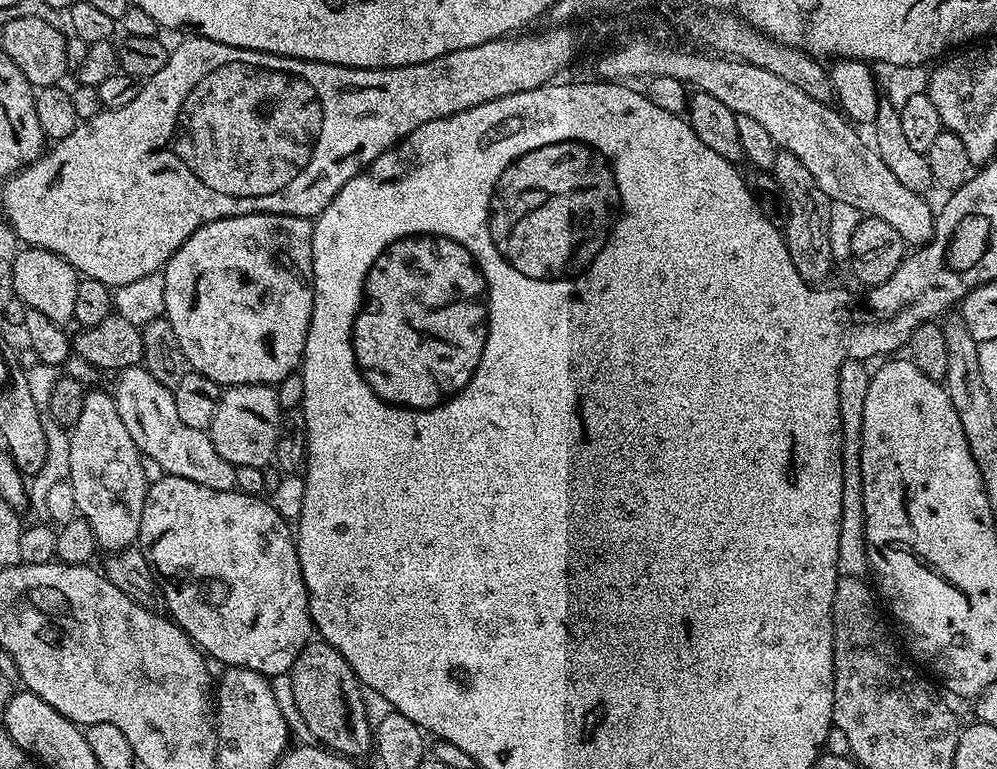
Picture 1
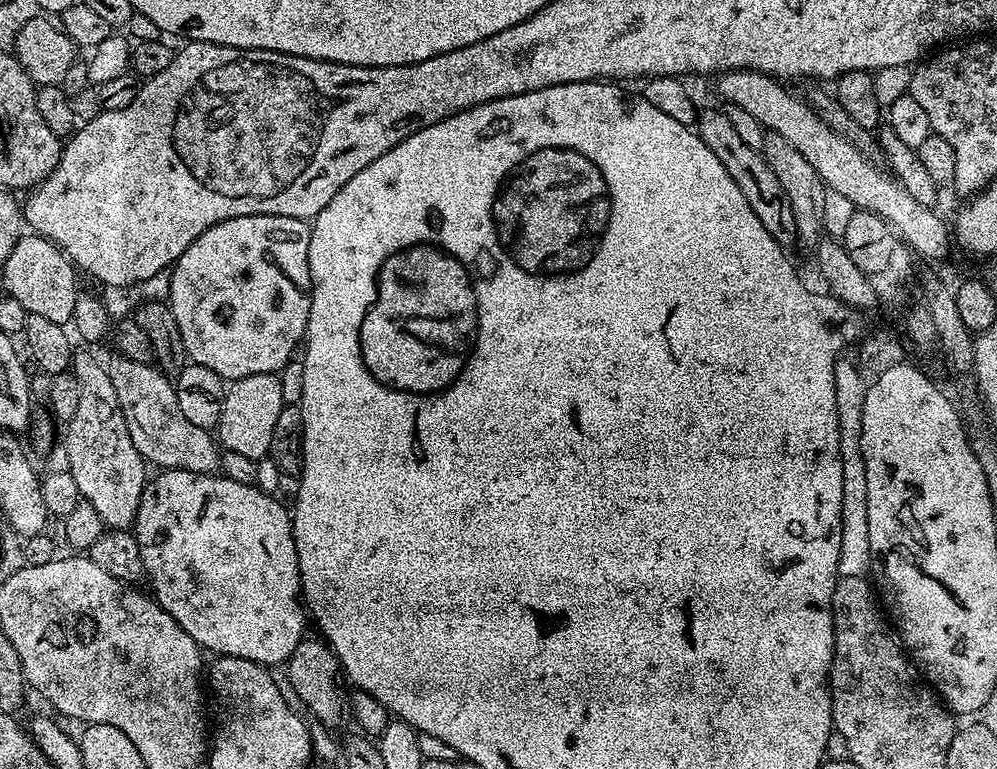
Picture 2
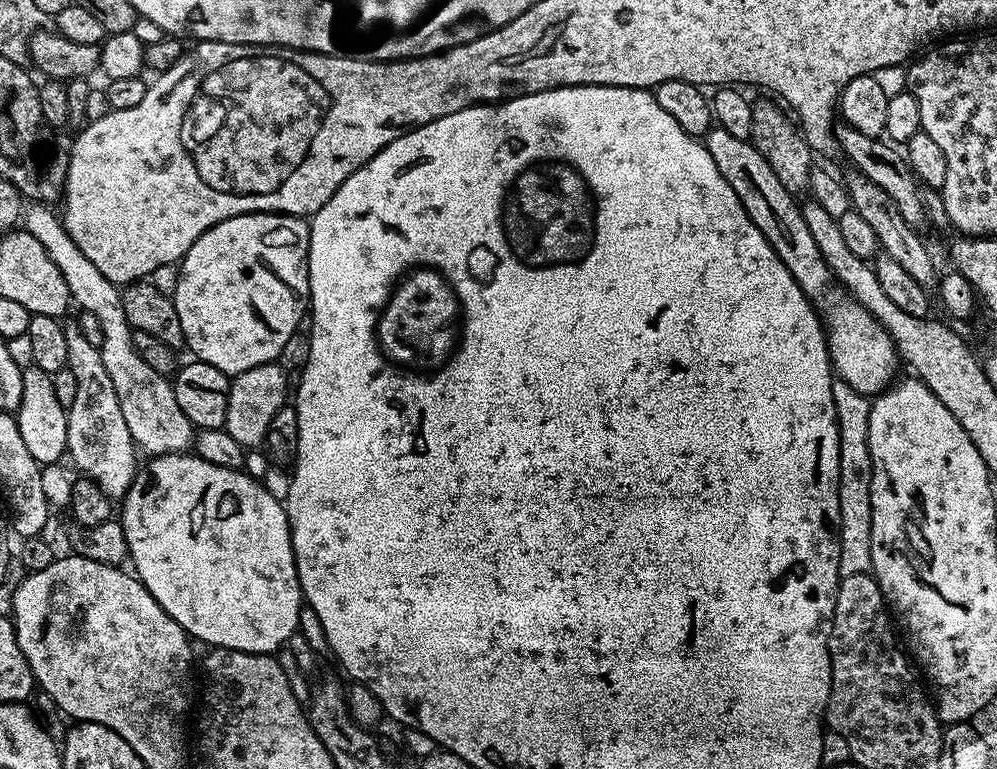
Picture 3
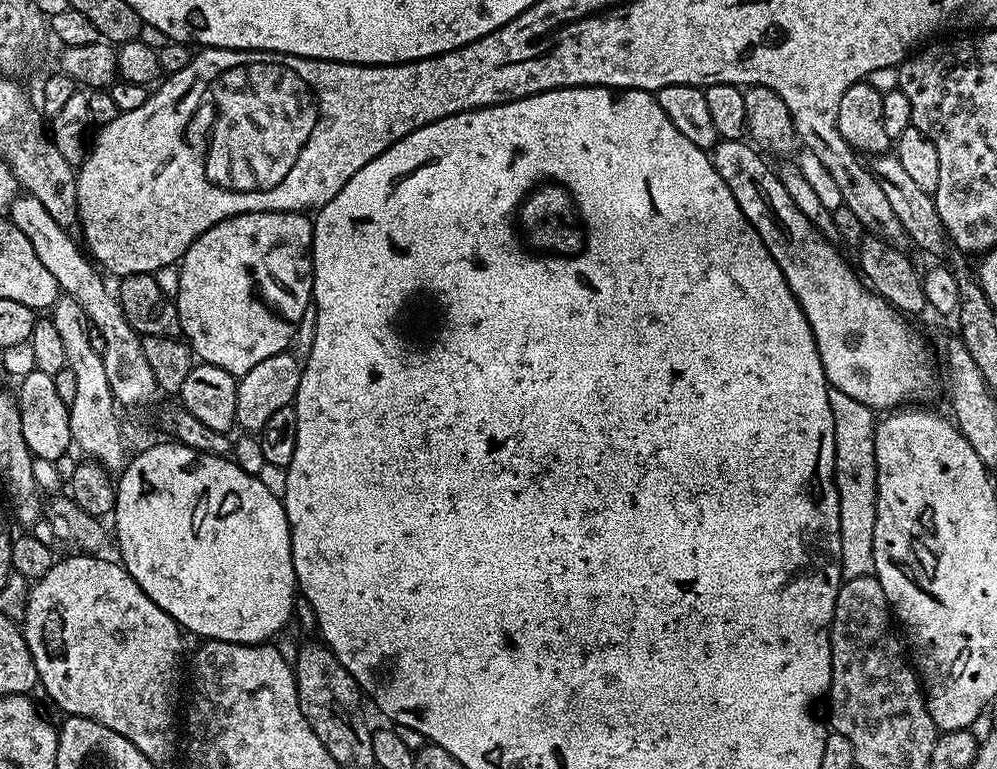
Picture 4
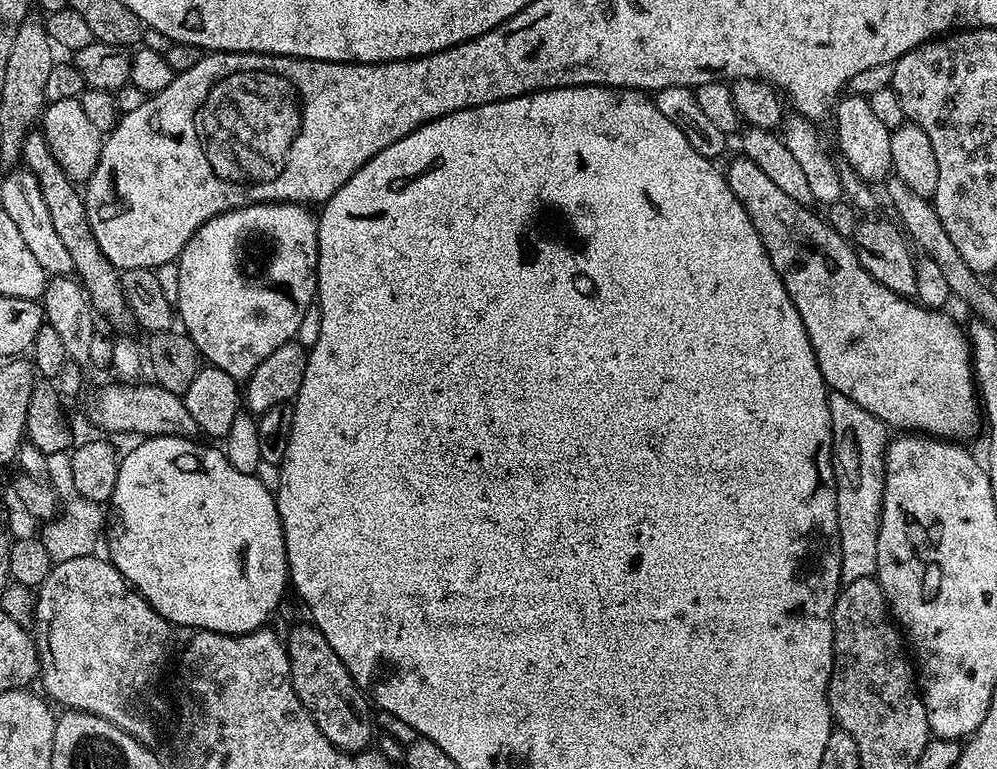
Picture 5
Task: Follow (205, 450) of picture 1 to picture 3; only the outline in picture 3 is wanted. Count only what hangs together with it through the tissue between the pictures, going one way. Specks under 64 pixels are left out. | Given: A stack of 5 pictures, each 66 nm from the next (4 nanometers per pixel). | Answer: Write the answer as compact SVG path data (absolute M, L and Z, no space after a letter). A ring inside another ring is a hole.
M36 202L23 213L23 231L34 234L38 242L42 242L42 250L54 258L54 266L62 270L62 278L66 278L66 286L72 295L71 303L76 304L84 312L92 315L91 319L102 326L102 342L99 350L102 354L102 366L106 366L106 374L110 374L110 382L114 382L114 394L118 394L118 406L122 406L122 418L126 418L126 426L130 430L132 440L141 453L148 452L149 457L165 456L171 452L187 452L194 444L194 425L182 414L182 406L178 406L178 398L174 398L172 380L150 366L132 340L133 331L126 318L126 310L122 310L121 289L111 284L74 246L63 219L51 212L51 207Z

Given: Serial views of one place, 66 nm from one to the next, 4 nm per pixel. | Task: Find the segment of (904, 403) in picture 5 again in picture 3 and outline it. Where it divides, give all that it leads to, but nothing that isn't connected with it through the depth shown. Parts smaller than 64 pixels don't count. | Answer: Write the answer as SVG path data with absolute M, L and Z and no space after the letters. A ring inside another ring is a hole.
M713 126L708 129L702 143L708 149L710 158L714 158L714 166L722 170L722 178L726 178L734 194L738 194L738 202L742 202L746 214L750 214L750 222L762 230L766 242L774 246L774 254L782 258L782 266L794 274L798 286L802 286L802 290L818 309L820 319L824 322L828 356L832 360L835 375L854 386L854 390L863 396L872 398L883 392L897 375L896 343L890 333L858 301L833 281L832 272L822 258L822 250L818 250L810 234L810 226L806 226L801 205L796 205L797 197L788 192L782 182L778 182L778 174L770 170L770 162L758 154L751 139L734 138L730 130Z

